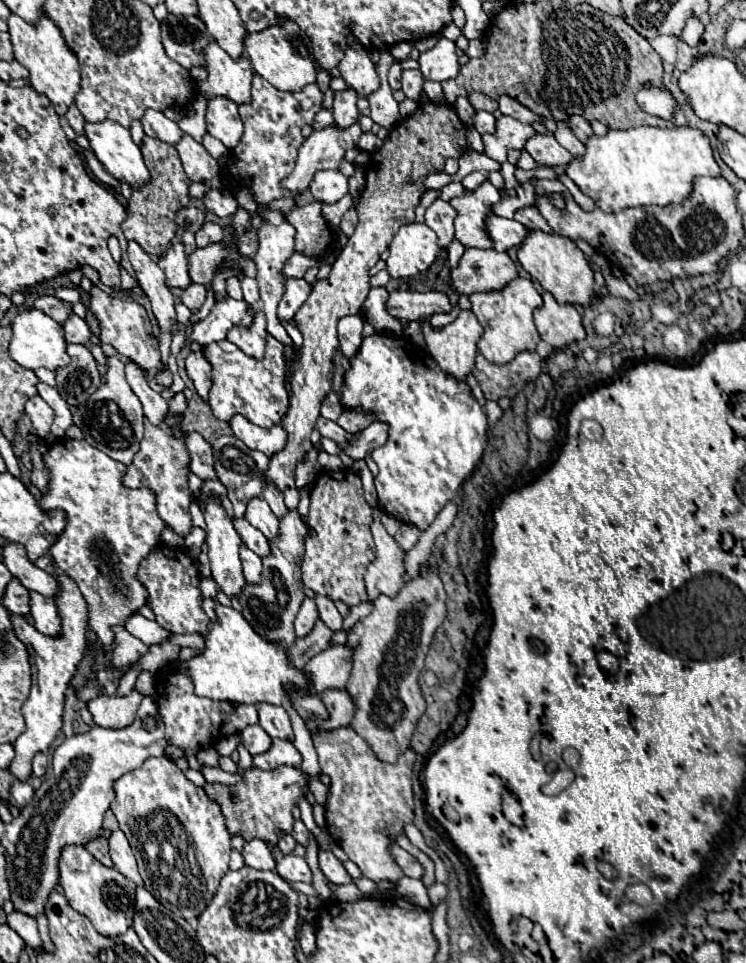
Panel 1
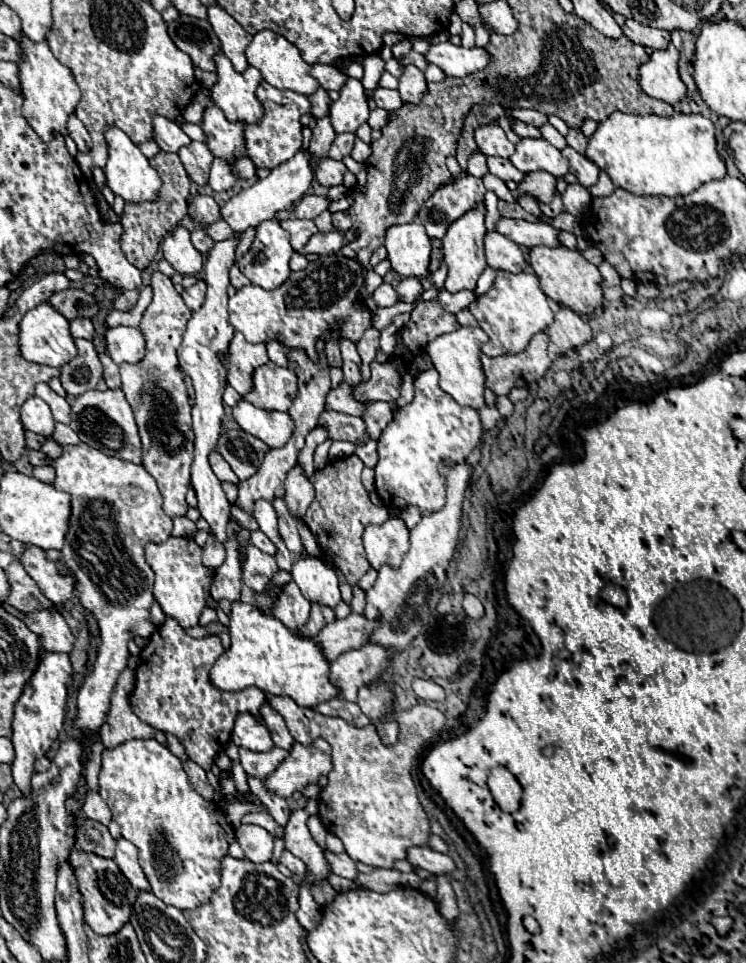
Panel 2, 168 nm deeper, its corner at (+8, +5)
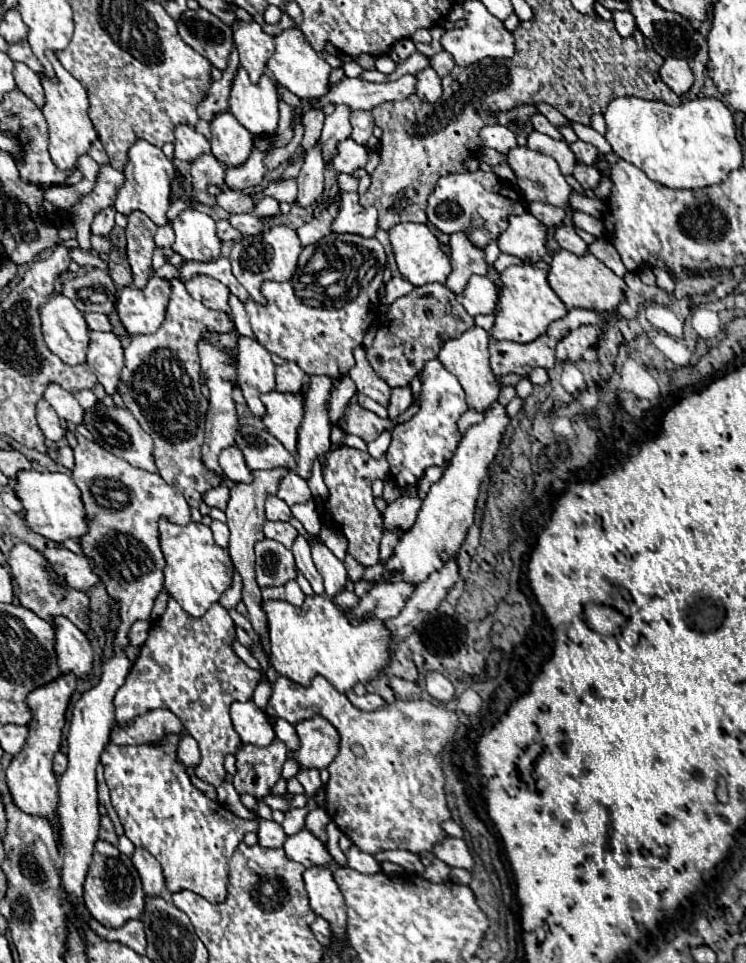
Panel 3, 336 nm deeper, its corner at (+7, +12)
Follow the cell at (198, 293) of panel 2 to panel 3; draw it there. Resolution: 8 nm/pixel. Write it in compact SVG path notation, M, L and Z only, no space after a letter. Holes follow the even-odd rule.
M194 275L190 281L186 281L186 289L194 299L198 299L200 303L204 303L214 311L224 311L224 313L230 311L230 305L228 305L230 291L220 281L208 275Z

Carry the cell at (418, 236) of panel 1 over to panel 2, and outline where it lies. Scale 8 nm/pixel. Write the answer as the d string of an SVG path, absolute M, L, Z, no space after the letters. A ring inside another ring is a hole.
M421 222L391 226L385 236L385 248L393 270L403 278L417 278L425 290L433 288L429 272L431 242Z

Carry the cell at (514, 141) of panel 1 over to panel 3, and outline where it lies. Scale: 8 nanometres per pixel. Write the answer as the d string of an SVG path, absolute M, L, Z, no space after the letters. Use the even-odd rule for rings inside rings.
M534 113L530 121L532 121L532 127L534 127L536 131L540 131L540 133L544 133L544 135L550 135L550 137L554 137L554 139L562 139L562 135L558 133L558 129L556 129L544 115Z

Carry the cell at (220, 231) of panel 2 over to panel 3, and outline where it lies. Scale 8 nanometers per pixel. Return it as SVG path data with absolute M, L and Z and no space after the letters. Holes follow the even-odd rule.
M242 213L242 215L230 215L230 225L238 229L242 235L256 235L262 231L262 221L254 217L252 213Z

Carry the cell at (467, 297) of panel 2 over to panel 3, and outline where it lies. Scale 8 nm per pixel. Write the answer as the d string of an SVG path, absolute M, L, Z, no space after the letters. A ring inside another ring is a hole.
M472 275L468 281L468 287L464 289L464 293L456 295L456 299L458 299L458 303L464 305L464 309L468 309L468 313L472 317L488 315L496 307L498 291L496 291L496 285L490 283L488 277Z

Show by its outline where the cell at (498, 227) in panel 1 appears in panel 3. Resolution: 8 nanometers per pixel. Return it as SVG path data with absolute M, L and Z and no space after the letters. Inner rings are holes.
M570 225L554 227L554 239L562 249L566 249L570 253L576 253L576 255L584 255L586 253L586 243L576 235L574 227L570 227Z

